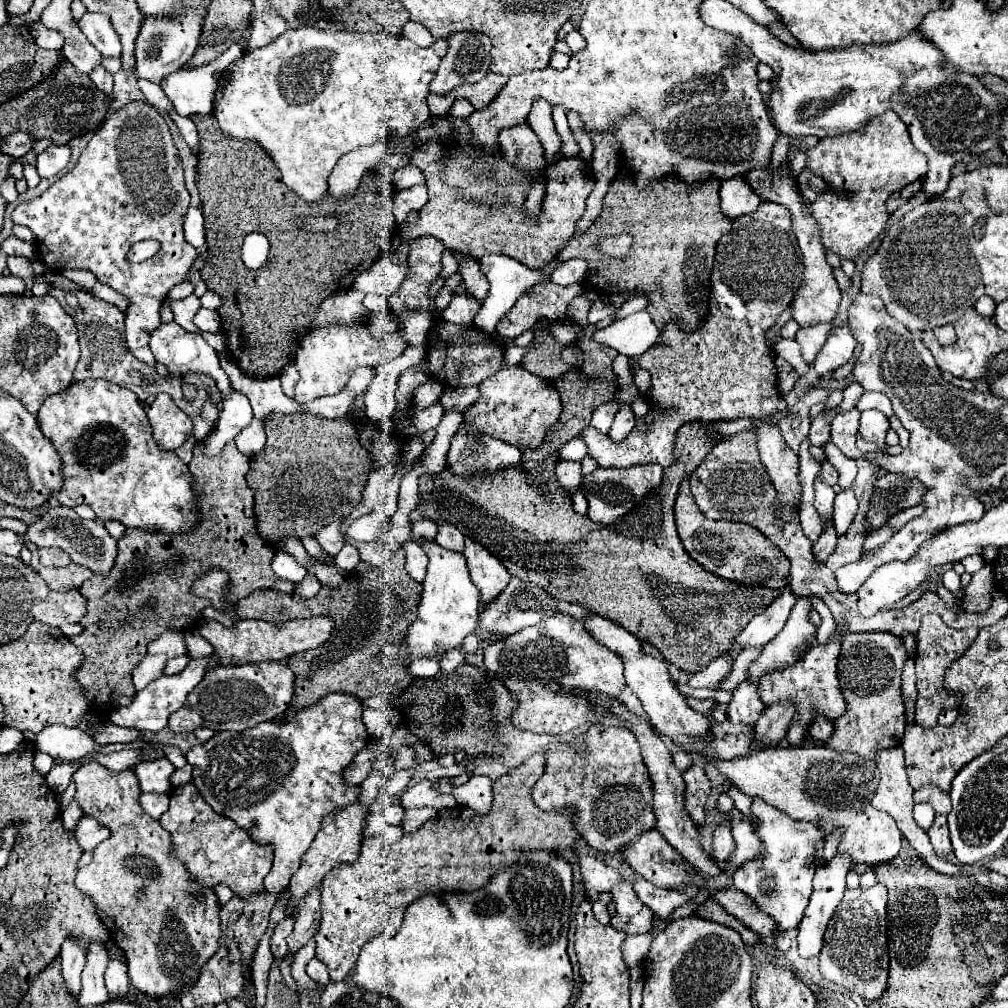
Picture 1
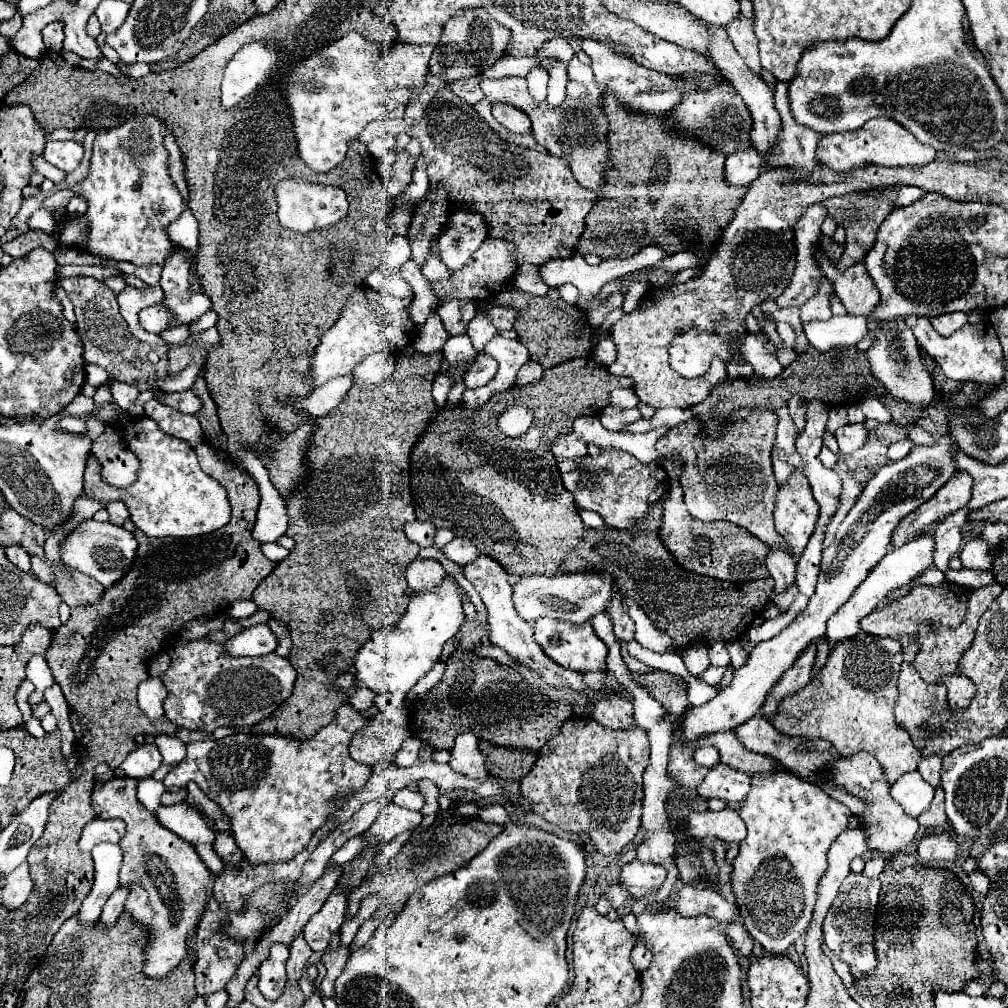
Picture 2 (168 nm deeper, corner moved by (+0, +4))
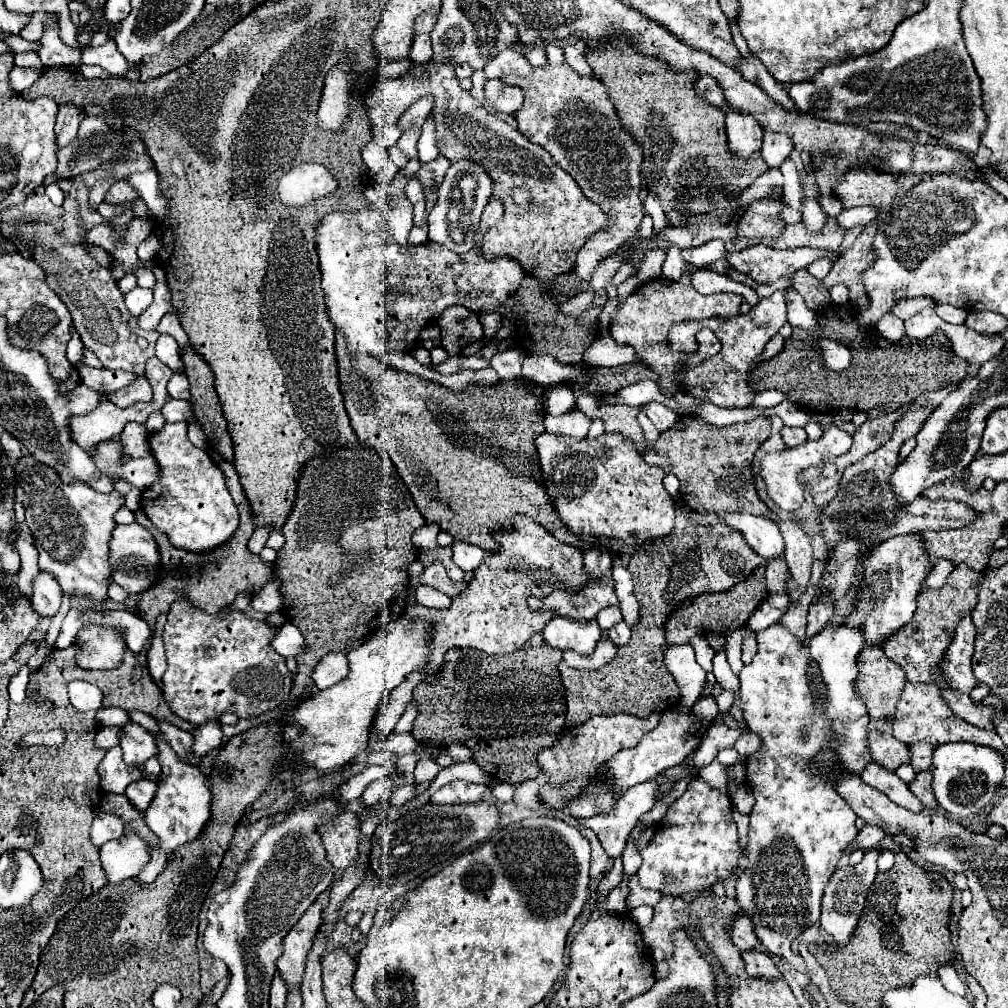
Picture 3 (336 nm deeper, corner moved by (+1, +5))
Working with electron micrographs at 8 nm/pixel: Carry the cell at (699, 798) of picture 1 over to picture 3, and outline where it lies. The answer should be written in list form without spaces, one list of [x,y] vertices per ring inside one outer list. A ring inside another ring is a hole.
[[[700,894],[696,896],[690,906],[686,906],[686,902],[680,898],[671,896],[662,896],[659,902],[653,907],[652,922],[642,928],[642,940],[648,948],[660,948],[666,956],[670,956],[674,952],[674,944],[672,944],[672,934],[676,930],[688,930],[688,932],[698,932],[702,936],[702,940],[708,944],[708,948],[712,950],[714,958],[722,964],[726,976],[728,976],[728,984],[726,990],[736,990],[738,982],[746,976],[744,972],[744,960],[738,952],[738,948],[734,948],[734,944],[730,942],[730,928],[734,918],[740,912],[738,902],[734,902],[732,898],[718,898],[714,894]]]

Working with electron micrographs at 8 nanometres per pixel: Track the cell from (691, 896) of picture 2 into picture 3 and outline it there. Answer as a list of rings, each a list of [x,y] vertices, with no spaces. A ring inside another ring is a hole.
[[[736,916],[734,920],[734,928],[730,930],[730,940],[734,940],[734,946],[740,948],[740,952],[748,952],[748,950],[756,950],[760,946],[756,934],[754,934],[754,924],[750,918],[746,916]]]

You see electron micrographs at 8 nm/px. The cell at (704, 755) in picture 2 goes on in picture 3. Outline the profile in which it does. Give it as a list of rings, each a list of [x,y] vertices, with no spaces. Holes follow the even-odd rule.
[[[730,748],[730,750],[722,750],[716,760],[718,760],[720,764],[724,764],[724,766],[730,766],[730,764],[738,764],[738,762],[742,760],[742,756],[740,756],[734,748]]]

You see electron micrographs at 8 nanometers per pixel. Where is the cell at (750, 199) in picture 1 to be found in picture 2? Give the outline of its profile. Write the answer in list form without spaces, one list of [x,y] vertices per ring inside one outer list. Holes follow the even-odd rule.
[[[747,149],[743,153],[735,153],[727,157],[725,161],[725,179],[729,187],[735,185],[751,185],[759,177],[759,169],[763,167],[763,161],[759,161],[759,155],[755,149]]]

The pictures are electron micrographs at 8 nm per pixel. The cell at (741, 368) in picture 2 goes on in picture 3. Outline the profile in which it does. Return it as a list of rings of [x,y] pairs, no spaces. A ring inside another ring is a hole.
[[[776,334],[776,336],[766,344],[764,354],[760,356],[760,360],[766,360],[766,358],[772,358],[772,356],[780,354],[780,352],[782,352],[782,348],[784,348],[784,338],[782,338],[780,334]]]

